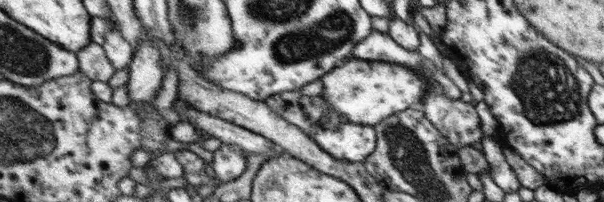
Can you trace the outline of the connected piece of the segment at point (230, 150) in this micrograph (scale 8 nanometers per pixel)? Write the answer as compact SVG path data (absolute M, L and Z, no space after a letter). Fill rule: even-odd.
M224 142L221 148L214 152L212 171L221 182L237 180L247 172L250 154L239 144Z

